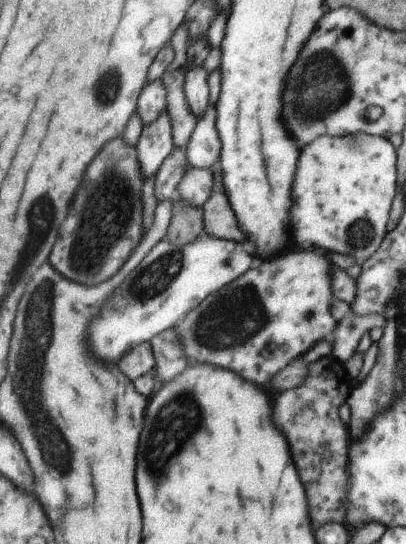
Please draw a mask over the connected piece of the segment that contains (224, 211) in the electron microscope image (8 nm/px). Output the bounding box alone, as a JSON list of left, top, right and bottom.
[203,174,247,242]

